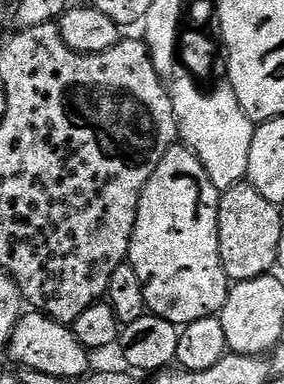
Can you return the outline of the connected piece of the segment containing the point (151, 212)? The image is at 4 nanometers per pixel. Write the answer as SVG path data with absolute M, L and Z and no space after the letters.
M182 144L165 152L161 164L157 164L153 176L149 176L149 184L145 184L141 192L129 264L143 285L147 310L180 328L193 324L193 320L216 317L227 299L229 279L221 264L217 232L220 193L213 180L209 180L209 172L205 172L201 160Z

